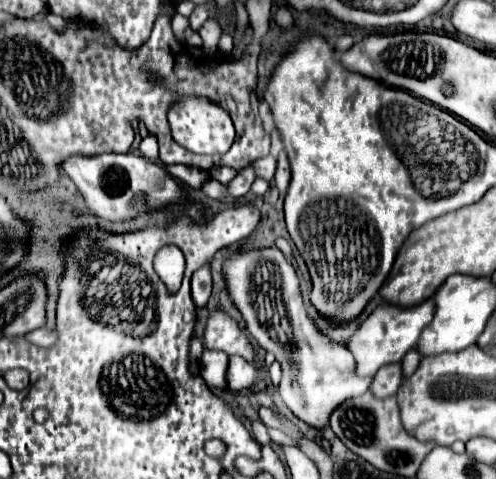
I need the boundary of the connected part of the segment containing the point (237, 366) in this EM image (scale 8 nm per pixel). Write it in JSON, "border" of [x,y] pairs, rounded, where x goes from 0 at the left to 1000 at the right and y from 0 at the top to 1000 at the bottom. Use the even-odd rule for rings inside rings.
{"border":[[[462,743],[462,764],[458,764],[458,810],[462,814],[490,814],[502,810],[514,793],[518,772],[494,756],[486,743]]]}

